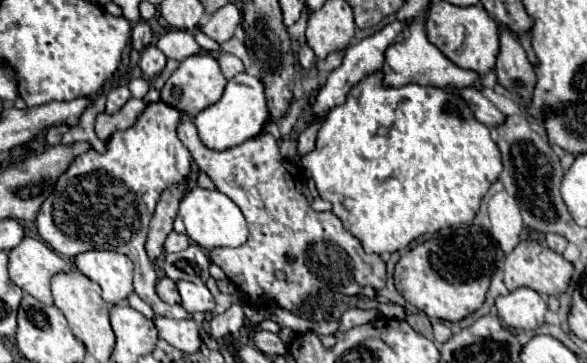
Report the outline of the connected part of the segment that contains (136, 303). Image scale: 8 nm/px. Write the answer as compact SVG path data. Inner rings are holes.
M130 294L128 302L132 308L141 312L146 318L153 320L157 315L152 308L138 296L138 294Z

